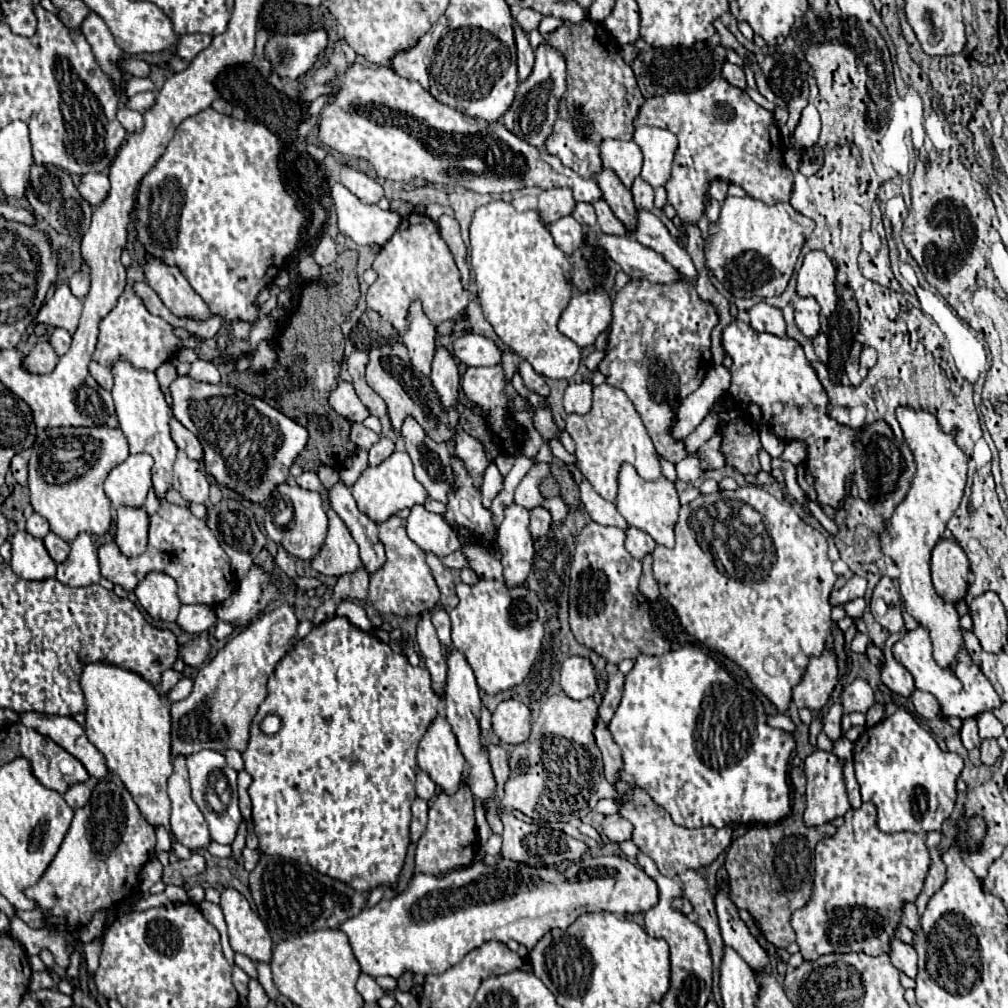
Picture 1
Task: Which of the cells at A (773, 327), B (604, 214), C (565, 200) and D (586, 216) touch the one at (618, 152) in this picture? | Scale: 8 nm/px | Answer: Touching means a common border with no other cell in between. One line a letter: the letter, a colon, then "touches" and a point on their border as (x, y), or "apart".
A: apart
B: apart
C: apart
D: apart

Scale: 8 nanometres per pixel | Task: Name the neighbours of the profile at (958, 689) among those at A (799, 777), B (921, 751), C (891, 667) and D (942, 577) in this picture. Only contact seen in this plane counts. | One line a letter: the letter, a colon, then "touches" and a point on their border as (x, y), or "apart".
A: apart
B: apart
C: touches (900, 662)
D: apart

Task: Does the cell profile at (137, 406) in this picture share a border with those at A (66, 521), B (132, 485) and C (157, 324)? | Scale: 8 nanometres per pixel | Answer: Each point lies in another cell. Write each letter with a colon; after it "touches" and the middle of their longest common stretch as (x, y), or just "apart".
A: touches (126, 438)
B: touches (151, 459)
C: touches (132, 364)

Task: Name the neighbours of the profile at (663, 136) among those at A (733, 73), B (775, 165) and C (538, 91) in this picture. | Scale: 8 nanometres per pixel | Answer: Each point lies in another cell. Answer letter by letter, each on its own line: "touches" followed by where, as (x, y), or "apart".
A: apart
B: touches (674, 151)
C: apart

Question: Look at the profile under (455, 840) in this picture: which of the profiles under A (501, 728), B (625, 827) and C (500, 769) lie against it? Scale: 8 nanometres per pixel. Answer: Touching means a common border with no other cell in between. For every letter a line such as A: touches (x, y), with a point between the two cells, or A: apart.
A: apart
B: apart
C: apart

